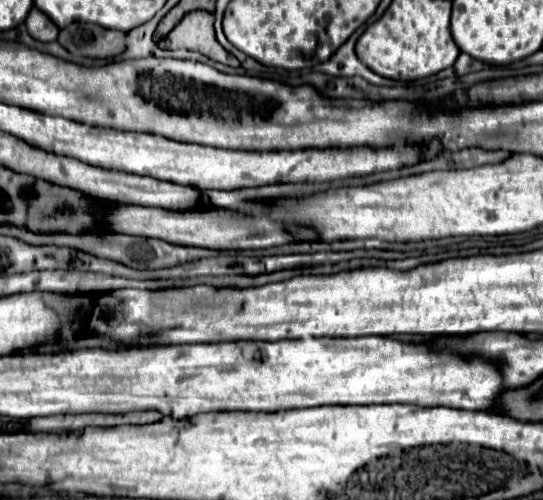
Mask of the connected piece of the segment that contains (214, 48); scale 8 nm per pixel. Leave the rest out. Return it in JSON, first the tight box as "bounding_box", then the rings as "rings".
{"bounding_box":[166,11,228,63],"rings":[[[208,11],[186,13],[182,21],[166,35],[166,49],[190,49],[198,51],[214,61],[226,63],[228,53],[218,45],[214,35],[214,15]]]}

